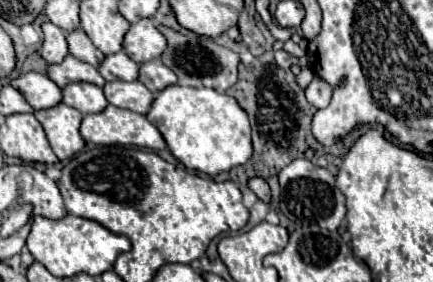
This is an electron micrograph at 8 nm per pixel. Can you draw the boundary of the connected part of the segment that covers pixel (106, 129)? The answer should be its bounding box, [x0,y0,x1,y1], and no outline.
[81,105,167,151]

